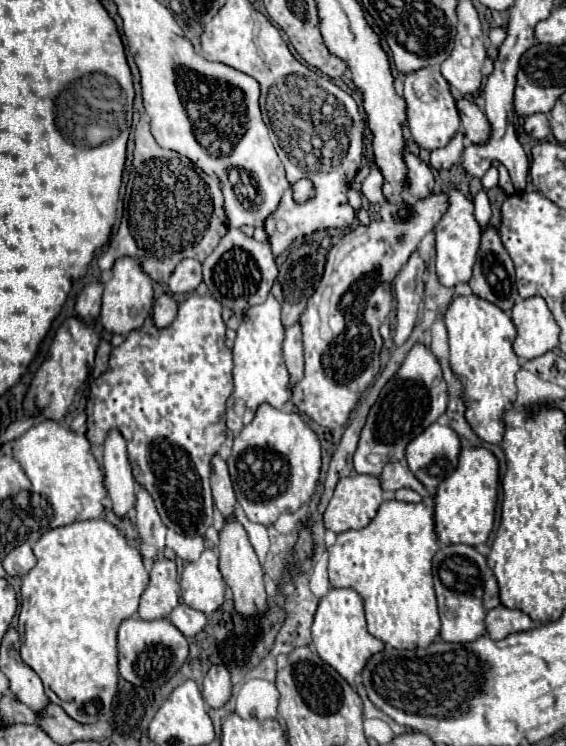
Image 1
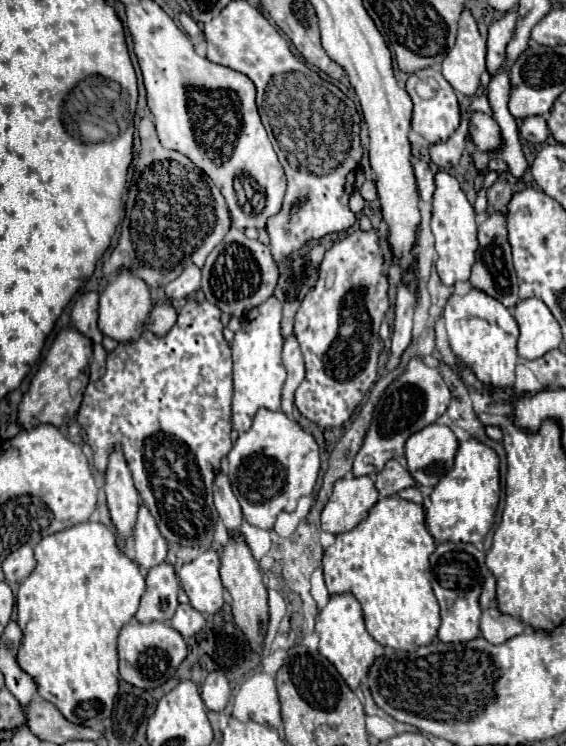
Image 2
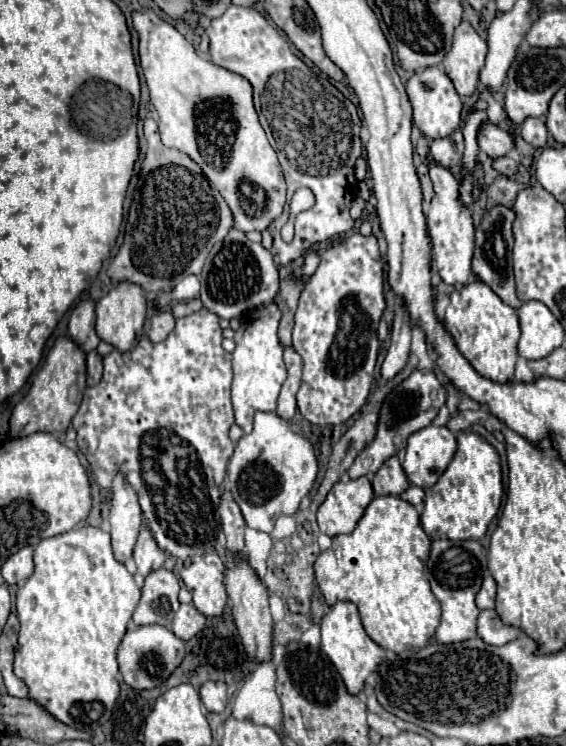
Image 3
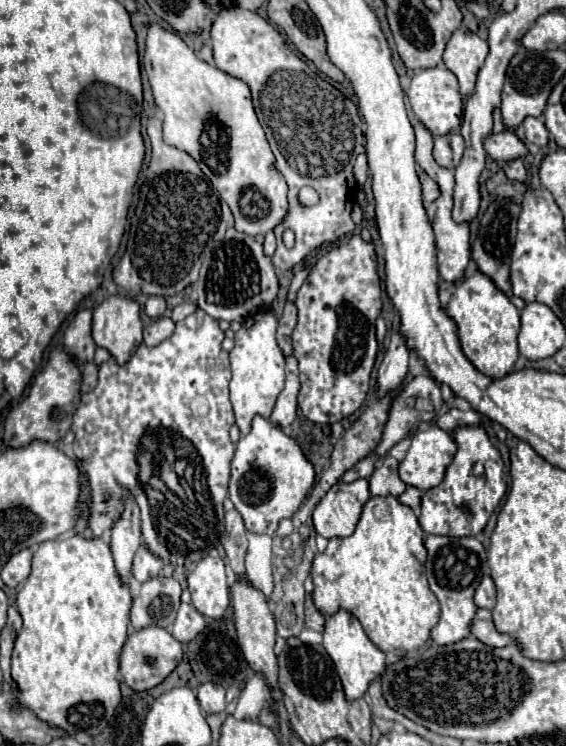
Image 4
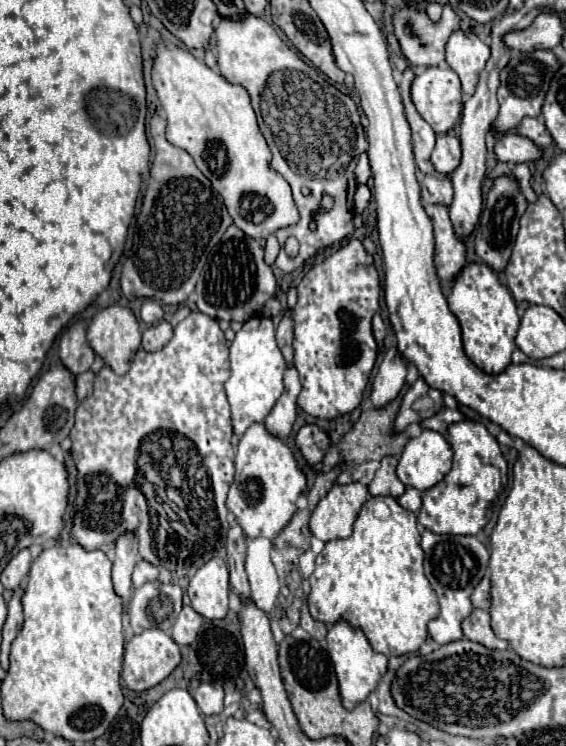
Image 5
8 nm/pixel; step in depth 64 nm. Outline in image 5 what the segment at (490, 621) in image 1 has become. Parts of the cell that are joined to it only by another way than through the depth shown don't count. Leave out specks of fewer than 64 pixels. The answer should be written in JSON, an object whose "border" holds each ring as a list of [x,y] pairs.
{"border":[[[474,610],[464,622],[464,636],[468,640],[474,640],[486,648],[498,648],[498,650],[506,650],[510,644],[506,640],[496,638],[496,634],[490,628],[490,614],[486,610]]]}

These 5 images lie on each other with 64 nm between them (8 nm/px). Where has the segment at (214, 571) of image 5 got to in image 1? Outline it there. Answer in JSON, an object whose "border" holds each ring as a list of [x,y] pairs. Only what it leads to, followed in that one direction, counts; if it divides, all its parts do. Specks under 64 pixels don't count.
{"border":[[[204,550],[198,560],[190,562],[182,570],[180,578],[182,600],[200,612],[212,614],[224,602],[226,582],[218,570],[218,554]]]}

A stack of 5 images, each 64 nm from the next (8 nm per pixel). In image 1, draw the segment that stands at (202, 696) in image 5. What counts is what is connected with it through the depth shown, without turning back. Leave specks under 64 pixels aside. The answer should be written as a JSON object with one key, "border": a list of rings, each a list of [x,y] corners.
{"border":[[[212,666],[204,676],[202,696],[212,708],[222,708],[230,700],[230,672],[226,666]]]}

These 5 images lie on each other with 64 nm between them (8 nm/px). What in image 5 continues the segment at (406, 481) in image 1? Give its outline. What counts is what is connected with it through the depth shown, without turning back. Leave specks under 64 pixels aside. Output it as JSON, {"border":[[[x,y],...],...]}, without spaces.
{"border":[[[384,456],[382,466],[376,470],[374,480],[368,484],[368,490],[372,496],[392,496],[400,498],[406,490],[406,486],[396,476],[398,460],[394,456]]]}

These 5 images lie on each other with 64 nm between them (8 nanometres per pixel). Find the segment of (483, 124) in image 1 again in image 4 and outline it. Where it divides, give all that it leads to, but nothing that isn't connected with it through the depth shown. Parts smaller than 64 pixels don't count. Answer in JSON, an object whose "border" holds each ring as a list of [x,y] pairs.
{"border":[[[510,130],[488,134],[484,138],[484,150],[488,156],[492,156],[496,162],[508,162],[512,158],[522,158],[528,154],[528,148],[518,136]]]}

